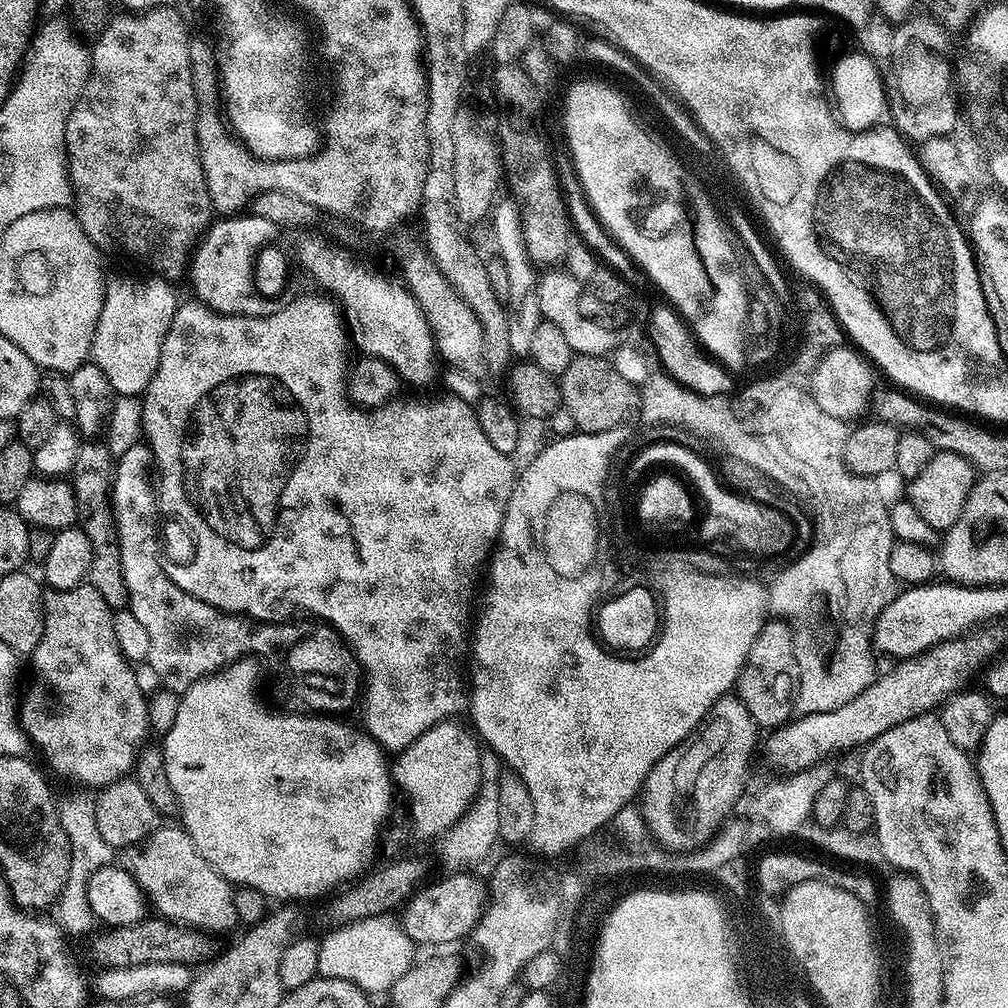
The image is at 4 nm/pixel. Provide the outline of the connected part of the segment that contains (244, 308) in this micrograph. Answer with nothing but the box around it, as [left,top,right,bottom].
[190,214,278,316]

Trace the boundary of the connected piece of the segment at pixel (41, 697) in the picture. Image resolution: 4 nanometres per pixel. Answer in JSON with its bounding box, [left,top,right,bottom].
[18,583,148,790]

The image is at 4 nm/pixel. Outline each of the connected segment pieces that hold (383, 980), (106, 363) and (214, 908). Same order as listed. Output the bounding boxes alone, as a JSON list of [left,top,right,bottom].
[[318,915,414,994],[91,274,178,396],[122,827,237,934]]

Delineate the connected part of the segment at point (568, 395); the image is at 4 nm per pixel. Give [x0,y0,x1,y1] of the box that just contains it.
[558,355,642,433]

